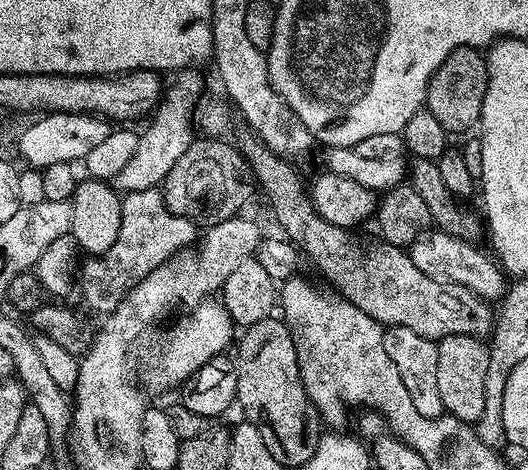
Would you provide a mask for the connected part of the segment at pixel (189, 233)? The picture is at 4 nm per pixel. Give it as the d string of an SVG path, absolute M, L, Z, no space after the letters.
M158 186L126 192L122 200L121 229L117 232L117 241L113 241L113 246L104 255L84 258L77 276L77 287L83 290L84 301L102 313L115 311L123 298L138 283L145 281L153 269L168 263L179 252L188 250L197 239L196 224L170 211Z

